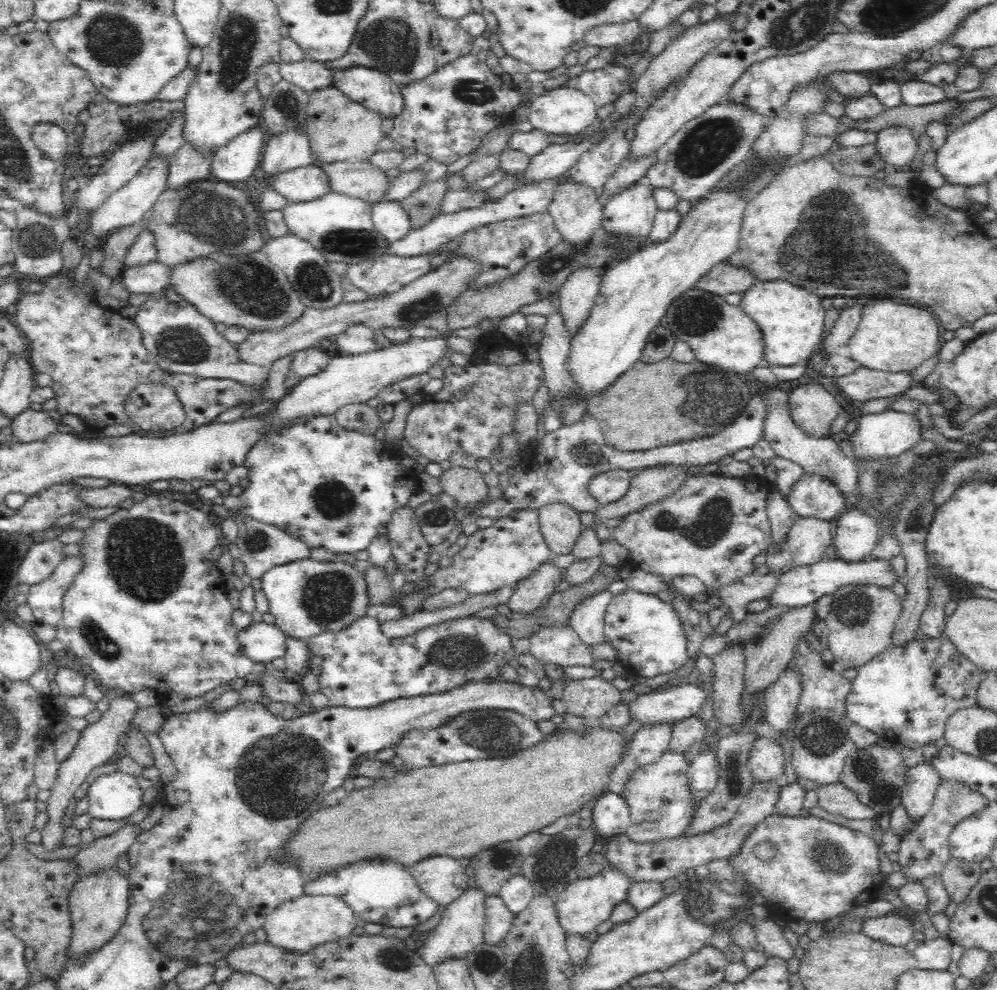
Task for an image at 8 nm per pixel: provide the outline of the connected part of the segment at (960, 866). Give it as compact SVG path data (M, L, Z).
M950 856L942 866L940 877L951 900L960 903L968 896L981 872L979 862Z

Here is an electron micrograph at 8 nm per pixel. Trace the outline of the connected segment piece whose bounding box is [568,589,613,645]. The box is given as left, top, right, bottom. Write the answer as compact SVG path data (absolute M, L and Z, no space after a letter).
M608 589L600 590L572 608L568 624L587 645L602 643L602 620L612 595Z

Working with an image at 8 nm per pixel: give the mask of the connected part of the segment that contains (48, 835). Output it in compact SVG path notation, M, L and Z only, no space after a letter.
M129 691L125 693L124 696L114 695L110 697L110 706L108 706L108 710L102 714L102 718L100 718L98 722L94 722L94 724L89 724L83 731L84 735L82 735L80 739L80 744L78 744L74 756L64 762L64 764L60 764L57 779L51 788L51 797L47 800L47 811L50 815L50 822L48 822L48 826L41 831L42 845L48 851L52 851L54 844L60 842L60 837L62 837L64 830L60 819L70 800L72 800L74 791L84 782L84 779L92 770L103 764L116 761L118 746L121 746L120 738L129 730L130 723L133 722L136 712L142 710L140 706L138 706L138 702L132 698L134 693L136 693L136 691Z

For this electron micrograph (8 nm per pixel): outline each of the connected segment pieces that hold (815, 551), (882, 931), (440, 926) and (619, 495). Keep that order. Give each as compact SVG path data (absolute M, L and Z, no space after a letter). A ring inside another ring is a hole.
M799 516L787 534L786 547L793 566L816 564L833 541L832 524L812 516Z
M895 911L866 918L861 931L870 938L890 944L890 946L906 947L913 941L914 927L910 920L904 919L899 911Z
M471 882L456 900L444 906L440 922L428 932L428 936L424 938L424 944L416 949L417 953L430 967L437 964L438 960L458 956L464 957L474 947L484 942L483 928L485 925L485 900L487 898L488 894Z
M628 471L605 472L590 481L590 493L599 506L610 504L628 496L632 490L633 474Z

